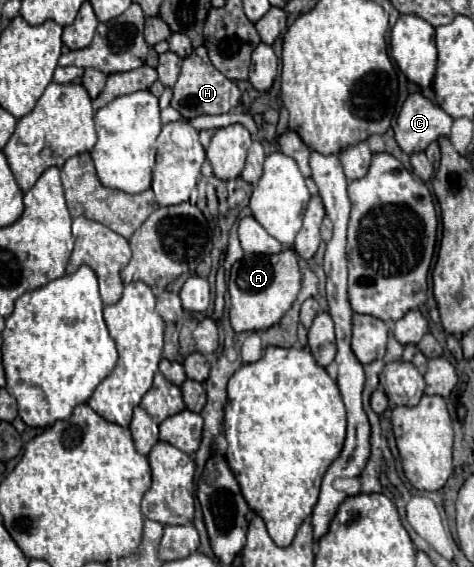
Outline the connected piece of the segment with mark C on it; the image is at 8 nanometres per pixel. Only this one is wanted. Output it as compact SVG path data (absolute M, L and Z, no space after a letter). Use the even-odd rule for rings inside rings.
M413 92L407 96L407 100L399 112L397 126L395 126L395 140L401 146L401 150L407 154L423 152L433 140L439 140L441 136L449 138L451 124L453 124L453 118L447 112L443 112L437 104L427 100L421 92Z

